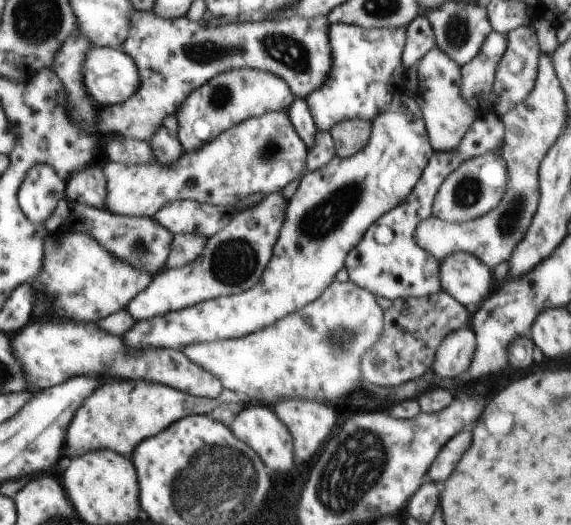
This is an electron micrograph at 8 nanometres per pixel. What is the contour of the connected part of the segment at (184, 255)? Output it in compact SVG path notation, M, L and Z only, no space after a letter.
M174 234L166 267L179 269L193 263L203 253L207 243L208 238L199 234Z

